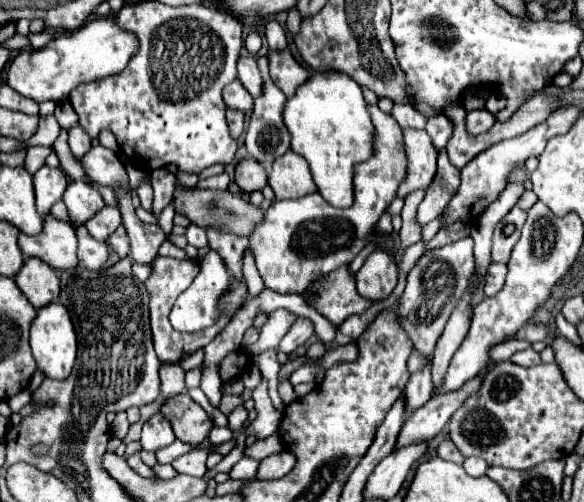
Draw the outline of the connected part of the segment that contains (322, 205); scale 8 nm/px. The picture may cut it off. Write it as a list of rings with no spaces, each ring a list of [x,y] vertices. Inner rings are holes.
[[[368,104],[368,112],[376,128],[374,156],[356,166],[354,204],[348,210],[336,210],[318,192],[298,200],[274,200],[266,210],[264,220],[254,228],[250,248],[266,288],[280,294],[302,294],[318,278],[350,264],[368,244],[376,244],[378,250],[394,256],[392,234],[380,234],[376,224],[386,206],[396,198],[398,184],[406,176],[406,156],[400,144],[402,128],[390,114],[384,114],[374,104]]]

